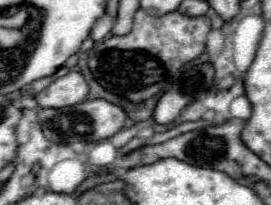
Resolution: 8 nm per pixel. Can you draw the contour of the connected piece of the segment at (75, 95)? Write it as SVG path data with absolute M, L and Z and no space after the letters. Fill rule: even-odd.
M68 72L62 78L56 78L46 90L36 96L36 104L40 108L64 108L78 104L86 98L88 84L80 72Z

